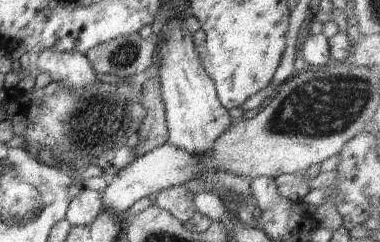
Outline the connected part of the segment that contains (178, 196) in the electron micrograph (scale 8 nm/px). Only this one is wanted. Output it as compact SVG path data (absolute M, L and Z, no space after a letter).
M178 185L170 190L158 193L153 201L160 208L170 211L170 214L175 216L176 220L190 226L191 221L197 215L196 206L192 204L192 195L193 193L190 190Z

